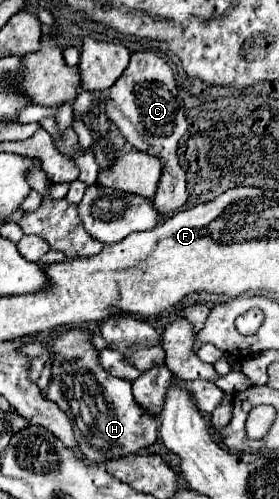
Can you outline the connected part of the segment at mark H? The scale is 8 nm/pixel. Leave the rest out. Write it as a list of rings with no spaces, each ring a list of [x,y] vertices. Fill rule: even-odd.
[[[72,328],[72,330],[60,332],[52,340],[50,350],[54,354],[54,360],[52,360],[52,366],[50,366],[52,376],[50,376],[50,386],[48,386],[48,394],[46,396],[52,402],[56,402],[58,408],[62,412],[66,412],[66,416],[72,420],[74,436],[76,436],[76,440],[80,444],[82,454],[88,460],[106,462],[106,460],[112,460],[112,458],[138,454],[140,448],[148,448],[148,446],[152,446],[156,442],[156,438],[158,438],[158,418],[150,410],[138,406],[138,402],[134,400],[132,390],[130,390],[130,380],[116,378],[116,376],[108,374],[100,366],[98,350],[92,346],[92,334],[88,330]]]

